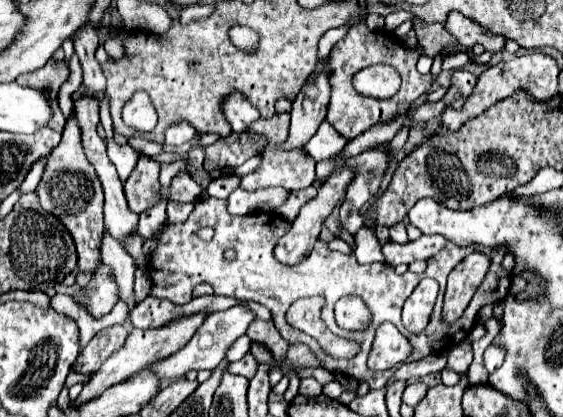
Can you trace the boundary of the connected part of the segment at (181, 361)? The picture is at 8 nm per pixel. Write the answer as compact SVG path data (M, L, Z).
M233 306L225 312L213 312L213 316L209 314L209 318L203 322L203 326L195 332L195 336L173 356L167 356L165 360L157 360L153 362L147 370L151 370L161 382L169 382L175 378L183 378L189 370L215 370L219 366L219 362L225 358L227 348L245 334L247 326L253 322L253 312L249 312L249 308L245 306Z

